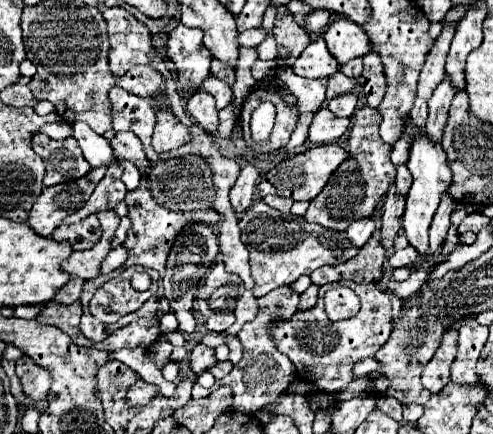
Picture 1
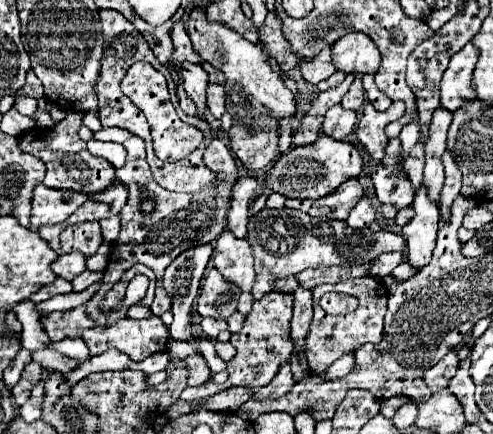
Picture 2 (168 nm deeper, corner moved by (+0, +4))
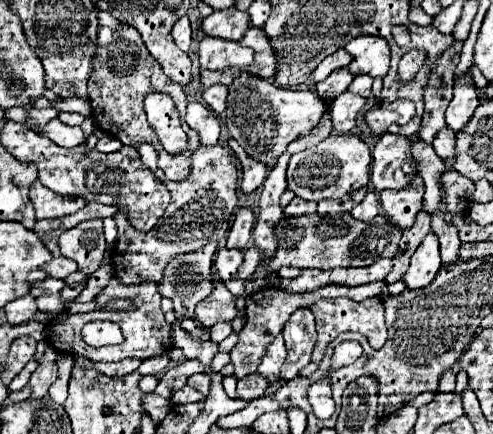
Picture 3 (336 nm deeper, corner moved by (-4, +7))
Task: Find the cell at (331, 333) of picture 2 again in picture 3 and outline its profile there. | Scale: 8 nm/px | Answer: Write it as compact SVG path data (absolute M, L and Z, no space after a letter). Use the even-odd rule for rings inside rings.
M379 296L367 298L363 302L353 302L349 298L335 298L335 300L319 300L311 306L317 322L317 344L313 348L313 362L321 362L325 356L327 346L343 334L343 330L353 330L363 334L367 340L371 340L373 348L381 348L387 342L387 328L385 328L385 316L383 316L383 300Z

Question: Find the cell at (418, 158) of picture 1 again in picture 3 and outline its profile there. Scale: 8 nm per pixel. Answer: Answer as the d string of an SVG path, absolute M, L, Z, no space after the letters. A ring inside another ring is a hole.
M431 230L419 244L417 252L411 256L409 270L403 276L407 288L423 288L425 284L429 284L437 274L439 266L441 266L439 242L437 242L437 234Z

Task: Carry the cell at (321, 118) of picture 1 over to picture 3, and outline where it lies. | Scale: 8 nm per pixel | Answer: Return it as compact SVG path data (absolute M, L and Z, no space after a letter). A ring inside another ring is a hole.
M343 92L331 102L331 116L333 116L333 130L337 134L349 134L355 126L357 114L363 110L365 98L355 96L351 92Z

